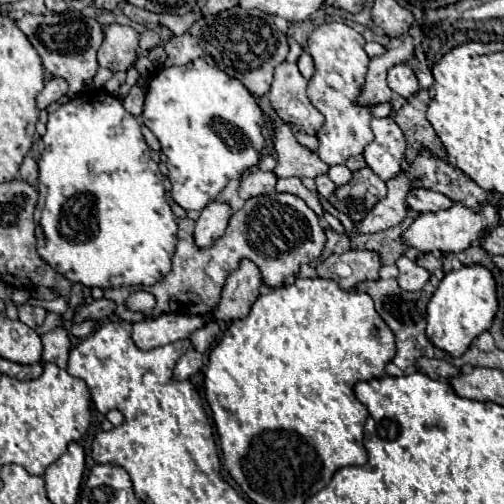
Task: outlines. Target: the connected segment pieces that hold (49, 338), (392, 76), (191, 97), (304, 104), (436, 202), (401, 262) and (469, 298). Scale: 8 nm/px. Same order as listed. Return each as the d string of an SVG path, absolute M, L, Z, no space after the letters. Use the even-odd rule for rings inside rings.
M56 327L50 333L42 335L42 345L44 345L44 353L42 353L42 363L56 363L60 369L66 369L68 365L68 353L70 353L70 337L68 331L64 327Z
M400 63L400 65L394 65L390 71L388 71L388 87L402 95L402 97L412 97L420 87L418 87L418 79L414 75L414 71L406 65L406 63Z
M204 59L190 61L186 65L166 67L152 75L142 111L144 125L158 137L162 153L168 157L168 179L172 183L174 201L186 211L202 211L210 201L216 201L218 193L242 173L260 161L264 149L264 113L254 95L234 77L208 65Z
M284 61L276 67L274 81L270 87L270 103L280 115L280 119L290 125L302 127L306 133L314 135L322 127L324 117L308 101L306 85L308 81L300 75L296 63Z
M416 187L408 193L406 203L410 209L418 211L418 213L428 213L428 211L438 211L438 209L448 209L452 205L452 201L436 191L424 189L424 187Z
M400 257L396 261L396 265L400 269L398 283L406 291L420 291L428 283L428 279L430 279L430 271L420 267L416 261L412 261L408 257Z
M480 263L464 265L458 271L446 273L446 277L440 281L436 293L432 295L428 303L428 315L426 315L428 329L426 331L428 331L430 341L436 347L458 357L470 347L470 343L482 331L490 329L496 317L496 311L498 311L498 287L490 269L486 269Z

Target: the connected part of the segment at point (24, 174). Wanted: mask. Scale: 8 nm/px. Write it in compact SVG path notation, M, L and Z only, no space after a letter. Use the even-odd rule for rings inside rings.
M26 157L20 165L20 177L30 183L30 185L36 185L38 183L38 165L32 157Z

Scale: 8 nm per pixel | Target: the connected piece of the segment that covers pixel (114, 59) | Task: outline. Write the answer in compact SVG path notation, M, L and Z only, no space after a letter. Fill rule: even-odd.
M110 25L104 29L106 37L98 49L100 67L108 67L112 73L128 71L136 61L138 31L128 25Z

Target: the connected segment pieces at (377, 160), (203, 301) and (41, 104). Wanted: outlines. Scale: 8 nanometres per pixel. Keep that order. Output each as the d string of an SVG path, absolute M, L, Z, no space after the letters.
M392 117L372 119L374 141L364 149L368 167L384 181L392 179L402 165L406 153L406 137Z
M270 193L248 199L244 207L230 217L226 233L208 249L198 249L194 245L192 233L194 221L188 217L180 219L178 245L172 255L172 269L156 285L146 287L146 291L156 297L152 317L158 317L162 313L210 315L220 301L228 273L238 269L238 263L244 257L258 265L266 285L280 287L296 277L300 265L318 259L326 245L320 217L300 197L290 193Z
M52 77L44 85L44 89L40 91L40 95L38 95L38 109L46 109L50 103L54 103L62 95L66 95L66 91L68 91L68 83L64 79L60 79L60 77Z

